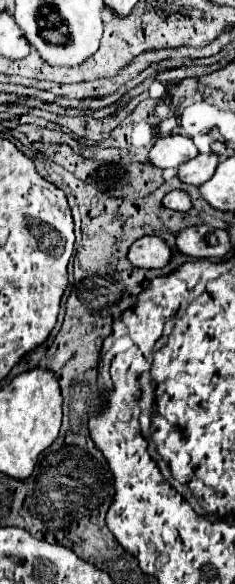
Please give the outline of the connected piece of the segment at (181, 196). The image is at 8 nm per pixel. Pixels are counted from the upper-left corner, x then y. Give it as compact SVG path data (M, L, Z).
M172 190L164 196L162 204L166 208L172 208L172 210L178 210L178 212L186 212L192 208L192 198L186 190Z

